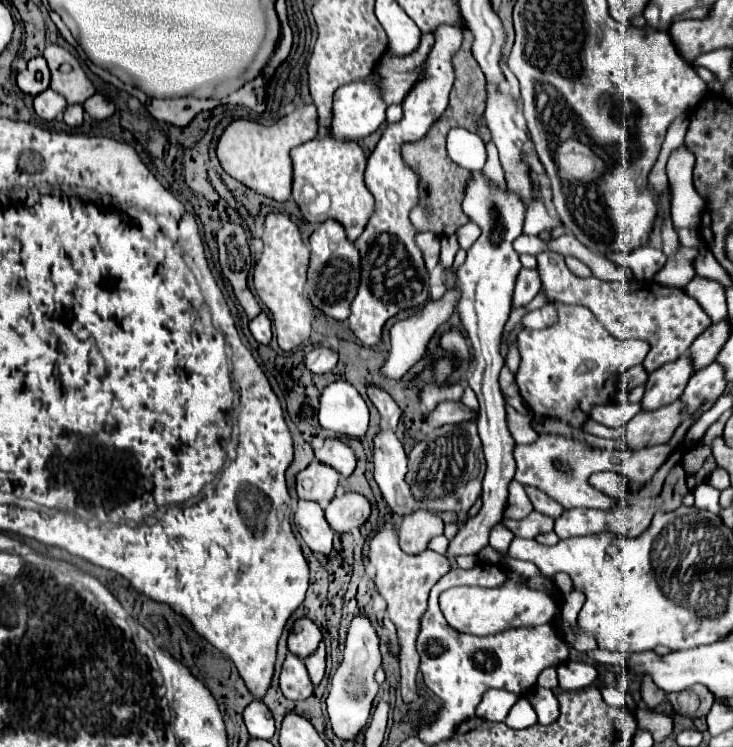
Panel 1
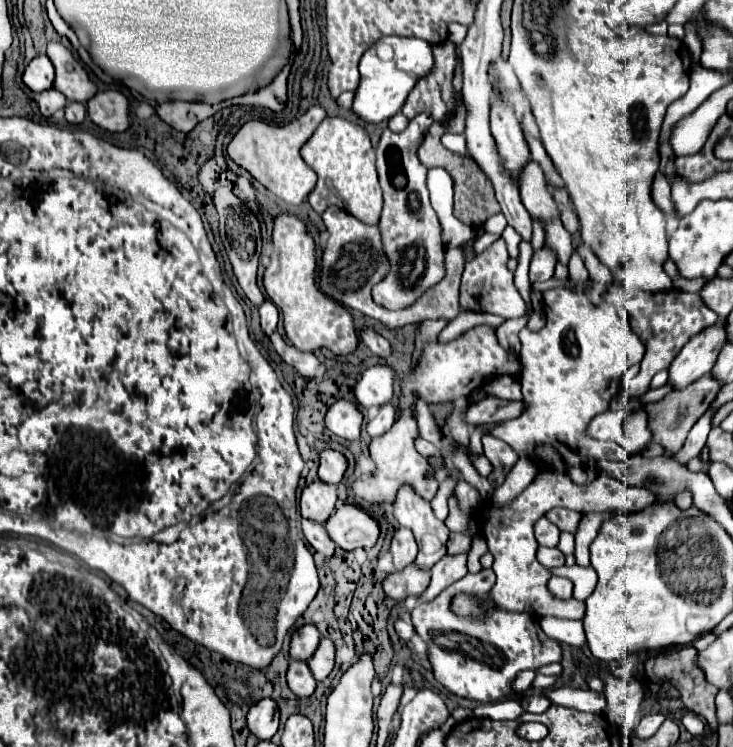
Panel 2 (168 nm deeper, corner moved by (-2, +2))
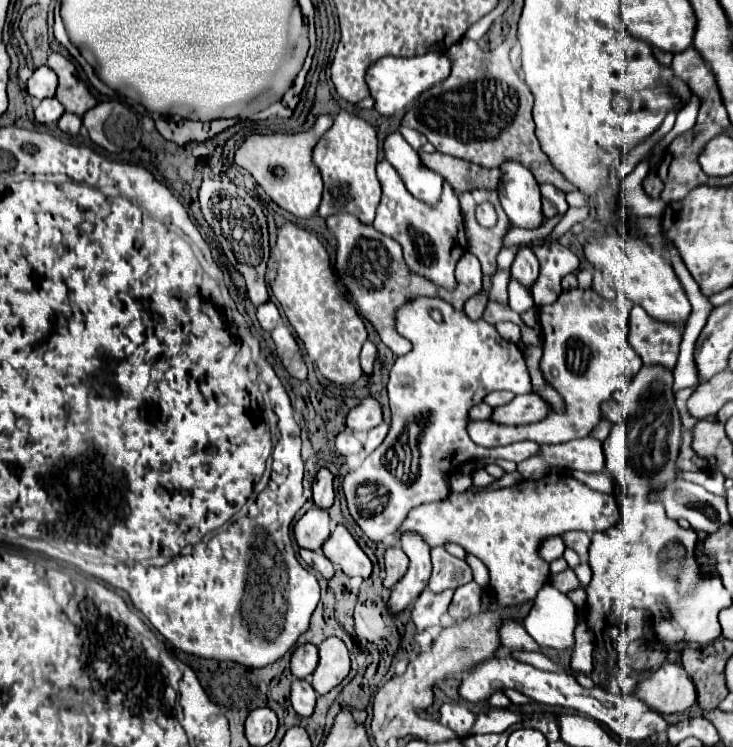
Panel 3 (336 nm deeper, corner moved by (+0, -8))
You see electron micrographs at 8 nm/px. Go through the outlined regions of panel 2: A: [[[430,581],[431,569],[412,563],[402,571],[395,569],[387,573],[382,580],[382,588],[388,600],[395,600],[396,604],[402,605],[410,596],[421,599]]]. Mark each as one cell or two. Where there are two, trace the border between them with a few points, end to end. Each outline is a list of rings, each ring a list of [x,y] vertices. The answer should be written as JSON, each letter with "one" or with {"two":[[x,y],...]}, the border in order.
{"A":"one"}

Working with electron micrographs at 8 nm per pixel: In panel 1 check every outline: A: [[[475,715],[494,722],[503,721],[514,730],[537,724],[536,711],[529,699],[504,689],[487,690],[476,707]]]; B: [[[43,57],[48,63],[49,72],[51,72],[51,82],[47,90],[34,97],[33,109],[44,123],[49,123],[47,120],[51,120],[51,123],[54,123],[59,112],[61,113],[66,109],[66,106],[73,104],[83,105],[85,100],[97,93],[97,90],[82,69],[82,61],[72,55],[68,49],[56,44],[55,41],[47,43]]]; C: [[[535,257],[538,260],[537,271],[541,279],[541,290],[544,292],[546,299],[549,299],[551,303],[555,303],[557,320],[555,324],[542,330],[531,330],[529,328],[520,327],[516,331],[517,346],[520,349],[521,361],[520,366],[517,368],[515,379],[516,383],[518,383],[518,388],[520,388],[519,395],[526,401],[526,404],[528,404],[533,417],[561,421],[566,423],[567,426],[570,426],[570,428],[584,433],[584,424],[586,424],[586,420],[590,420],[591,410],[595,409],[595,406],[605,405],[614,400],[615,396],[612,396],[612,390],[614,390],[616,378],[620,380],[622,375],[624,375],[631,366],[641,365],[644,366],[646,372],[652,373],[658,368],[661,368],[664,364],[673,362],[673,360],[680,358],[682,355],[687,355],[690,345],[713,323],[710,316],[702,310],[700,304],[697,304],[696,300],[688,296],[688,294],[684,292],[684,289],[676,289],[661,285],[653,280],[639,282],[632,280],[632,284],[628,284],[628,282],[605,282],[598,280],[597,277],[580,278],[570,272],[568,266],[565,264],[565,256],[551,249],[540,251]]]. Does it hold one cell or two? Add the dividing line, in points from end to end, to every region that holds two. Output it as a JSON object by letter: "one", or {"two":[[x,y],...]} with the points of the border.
{"A":{"two":[[522,696],[507,712],[503,720]]},"B":{"two":[[48,87],[59,93],[68,104]]},"C":{"two":[[555,303],[584,305],[618,338],[644,340],[649,349],[641,365]]}}

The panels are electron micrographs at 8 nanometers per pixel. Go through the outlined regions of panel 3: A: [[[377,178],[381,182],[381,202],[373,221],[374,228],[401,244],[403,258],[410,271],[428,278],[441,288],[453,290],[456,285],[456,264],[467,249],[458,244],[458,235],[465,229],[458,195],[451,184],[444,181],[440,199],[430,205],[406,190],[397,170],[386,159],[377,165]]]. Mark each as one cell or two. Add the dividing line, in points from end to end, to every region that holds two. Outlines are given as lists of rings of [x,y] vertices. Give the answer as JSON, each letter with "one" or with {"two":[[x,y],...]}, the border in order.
{"A":"one"}

